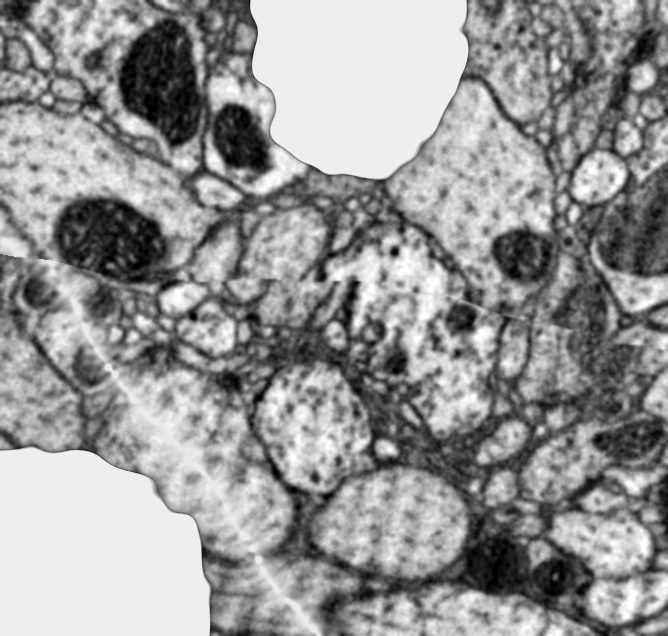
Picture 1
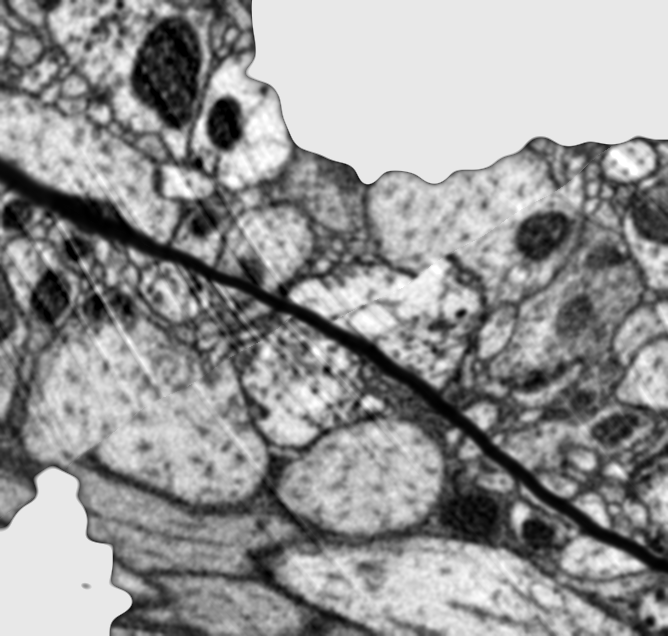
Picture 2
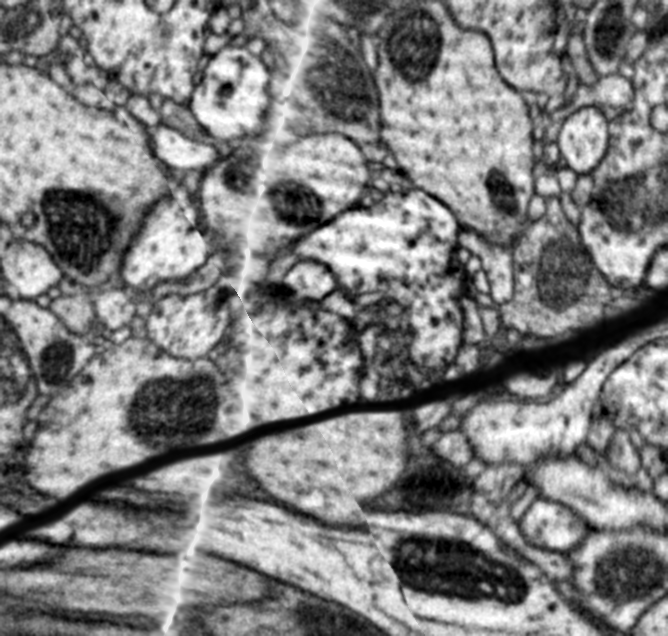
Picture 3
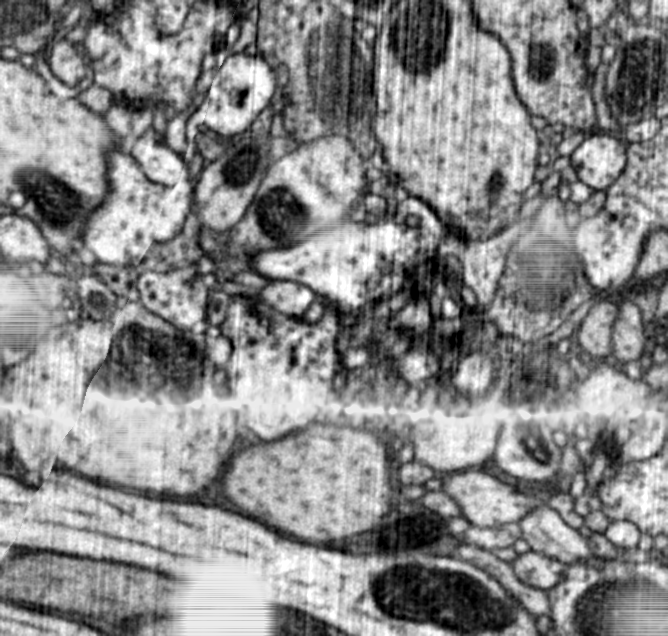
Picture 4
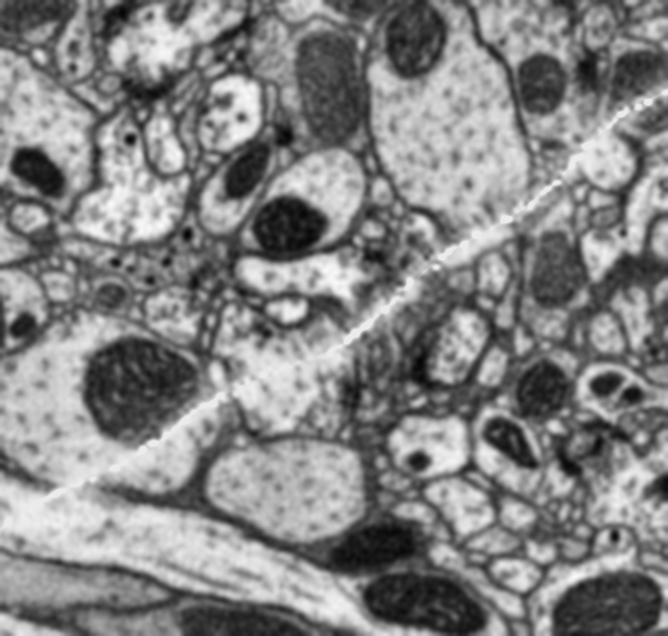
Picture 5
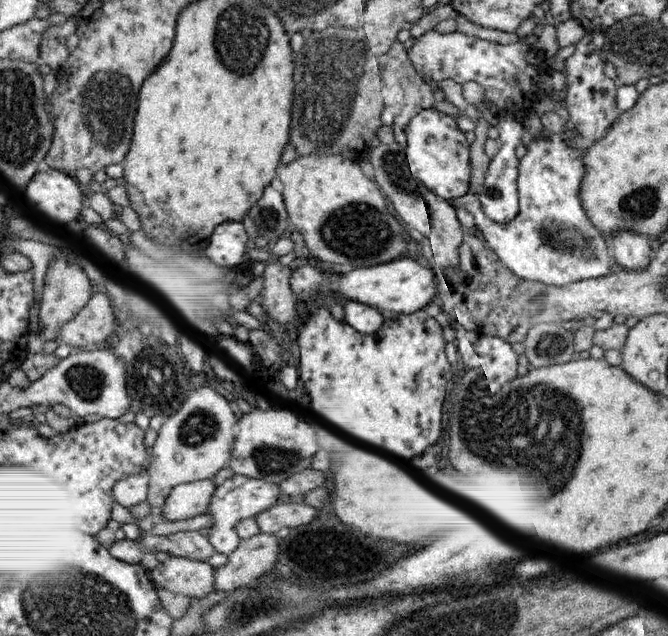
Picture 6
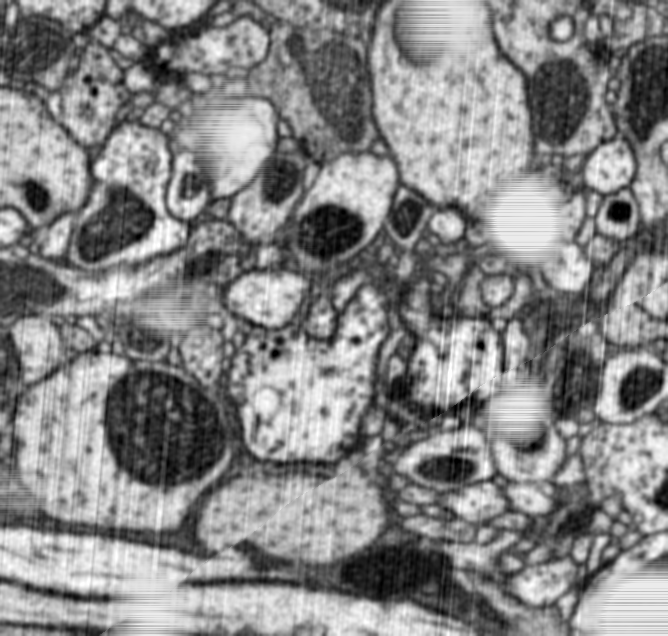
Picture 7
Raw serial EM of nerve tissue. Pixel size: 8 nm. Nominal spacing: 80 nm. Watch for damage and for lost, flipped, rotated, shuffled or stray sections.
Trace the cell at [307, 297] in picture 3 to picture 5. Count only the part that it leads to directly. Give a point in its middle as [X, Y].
[286, 310]

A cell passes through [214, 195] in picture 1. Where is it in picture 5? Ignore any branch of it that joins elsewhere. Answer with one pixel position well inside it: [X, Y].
[165, 154]

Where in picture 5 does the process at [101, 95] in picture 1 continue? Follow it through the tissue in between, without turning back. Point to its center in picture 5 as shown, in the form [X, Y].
[145, 45]

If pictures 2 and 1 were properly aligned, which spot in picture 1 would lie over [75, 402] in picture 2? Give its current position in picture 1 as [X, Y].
[127, 454]

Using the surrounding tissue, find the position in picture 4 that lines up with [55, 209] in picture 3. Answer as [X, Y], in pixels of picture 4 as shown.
[44, 193]

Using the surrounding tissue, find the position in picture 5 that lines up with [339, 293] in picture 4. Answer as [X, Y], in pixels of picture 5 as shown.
[337, 313]

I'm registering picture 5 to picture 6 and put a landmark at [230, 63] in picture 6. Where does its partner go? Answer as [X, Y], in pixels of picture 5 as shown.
[423, 47]

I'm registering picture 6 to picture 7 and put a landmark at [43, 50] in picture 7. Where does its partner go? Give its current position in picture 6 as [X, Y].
[635, 43]

